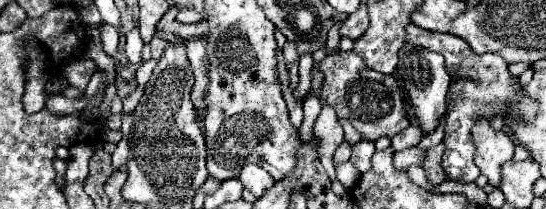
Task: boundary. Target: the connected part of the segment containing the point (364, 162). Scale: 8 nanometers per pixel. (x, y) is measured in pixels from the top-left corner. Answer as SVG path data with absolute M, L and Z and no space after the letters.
M362 139L360 143L356 143L354 147L352 147L352 157L350 157L350 161L354 163L354 167L360 171L360 173L366 173L368 171L368 167L372 167L370 165L370 159L372 159L372 155L374 155L374 143L372 141L366 141L366 139Z

